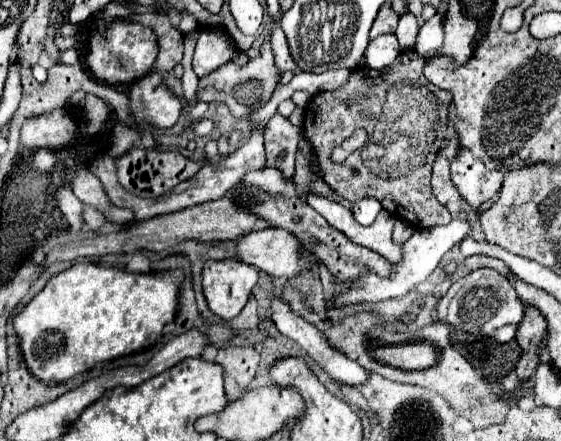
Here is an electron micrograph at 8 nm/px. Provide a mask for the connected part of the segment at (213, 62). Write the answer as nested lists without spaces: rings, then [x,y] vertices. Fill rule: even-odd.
[[[219,28],[202,29],[199,31],[194,54],[195,74],[202,74],[204,77],[231,60],[231,56],[235,54],[235,44]]]

